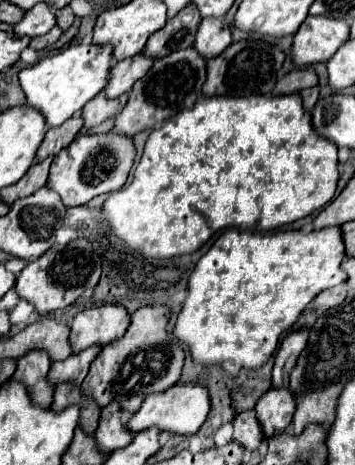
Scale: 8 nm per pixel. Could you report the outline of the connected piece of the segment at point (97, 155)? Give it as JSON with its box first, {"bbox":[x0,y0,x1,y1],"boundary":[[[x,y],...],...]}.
{"bbox":[49,131,135,207],"boundary":[[[115,131],[89,135],[79,133],[67,149],[61,149],[59,155],[55,155],[49,171],[49,189],[59,193],[65,207],[77,207],[89,203],[93,197],[101,193],[117,191],[125,185],[129,169],[135,161],[135,143],[131,137],[123,137]]]}

